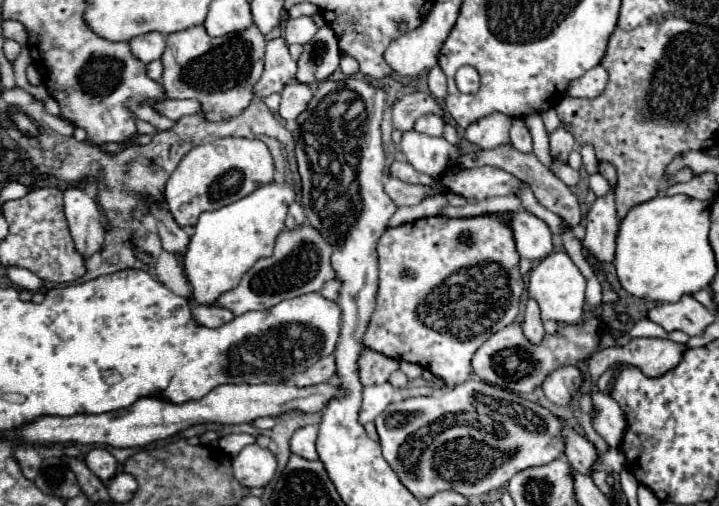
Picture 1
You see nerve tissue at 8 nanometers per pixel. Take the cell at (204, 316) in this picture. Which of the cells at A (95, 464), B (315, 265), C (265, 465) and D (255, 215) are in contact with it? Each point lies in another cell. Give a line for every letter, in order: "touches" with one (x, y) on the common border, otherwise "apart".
A: apart
B: touches (225, 307)
C: apart
D: touches (202, 303)

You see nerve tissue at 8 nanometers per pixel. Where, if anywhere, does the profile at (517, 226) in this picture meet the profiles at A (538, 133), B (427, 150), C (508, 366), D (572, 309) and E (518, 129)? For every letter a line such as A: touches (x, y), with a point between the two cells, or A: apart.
A: apart
B: apart
C: apart
D: touches (545, 256)
E: apart

